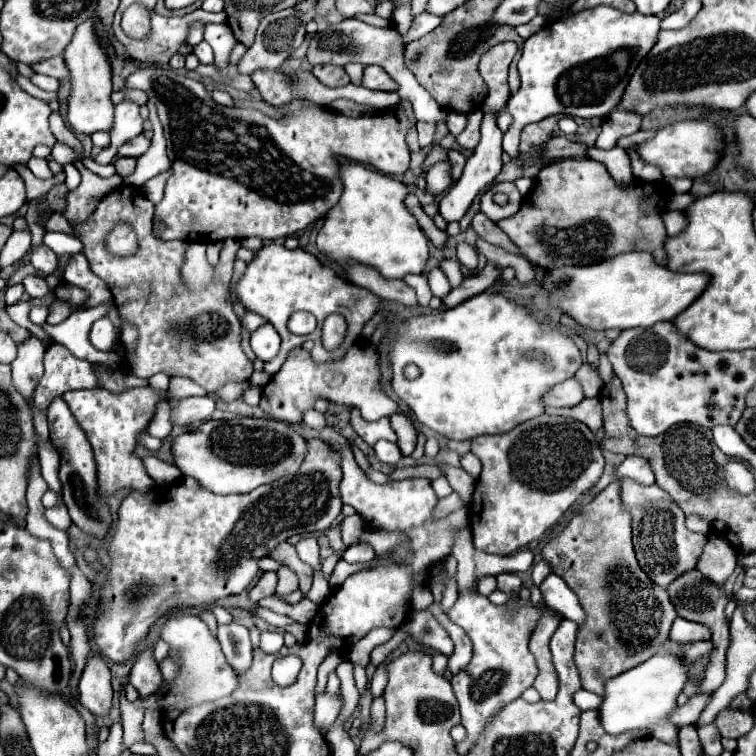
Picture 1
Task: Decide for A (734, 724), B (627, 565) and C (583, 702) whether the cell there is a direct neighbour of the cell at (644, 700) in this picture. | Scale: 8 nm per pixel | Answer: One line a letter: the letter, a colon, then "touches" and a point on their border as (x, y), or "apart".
A: apart
B: touches (628, 669)
C: touches (600, 702)

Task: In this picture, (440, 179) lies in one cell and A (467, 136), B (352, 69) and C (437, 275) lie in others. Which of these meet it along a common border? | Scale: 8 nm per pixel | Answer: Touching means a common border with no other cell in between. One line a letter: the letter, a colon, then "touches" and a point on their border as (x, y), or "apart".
A: apart
B: apart
C: apart

